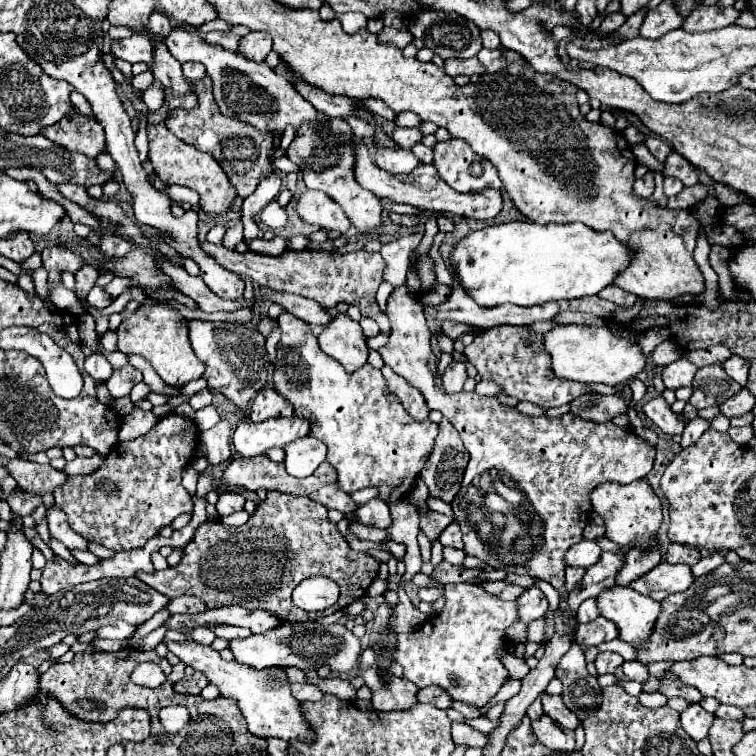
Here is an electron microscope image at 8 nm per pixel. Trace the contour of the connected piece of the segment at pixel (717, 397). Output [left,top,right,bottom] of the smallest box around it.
[688,364,740,408]

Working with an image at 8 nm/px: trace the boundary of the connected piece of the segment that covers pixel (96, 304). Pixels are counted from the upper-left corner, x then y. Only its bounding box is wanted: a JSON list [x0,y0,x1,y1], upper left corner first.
[86,288,110,308]

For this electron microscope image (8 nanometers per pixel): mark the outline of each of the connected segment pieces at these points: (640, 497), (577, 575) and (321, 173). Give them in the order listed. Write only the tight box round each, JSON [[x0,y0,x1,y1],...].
[[592,480,662,550],[566,568,584,590],[286,116,382,232]]

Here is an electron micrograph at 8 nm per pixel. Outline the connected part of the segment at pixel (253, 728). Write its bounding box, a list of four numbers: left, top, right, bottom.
[164,640,314,742]

